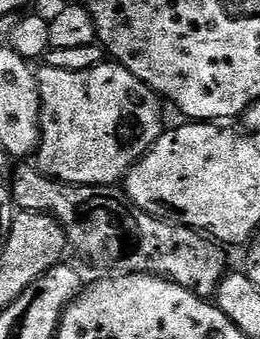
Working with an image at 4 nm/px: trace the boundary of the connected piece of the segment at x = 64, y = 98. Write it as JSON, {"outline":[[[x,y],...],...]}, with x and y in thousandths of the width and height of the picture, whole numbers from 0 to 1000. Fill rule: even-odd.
{"outline":[[[396,183],[338,206],[162,195],[162,204],[142,204],[138,221],[162,292],[162,383],[138,440],[138,484],[212,531],[242,531],[250,543],[450,546],[623,401],[627,298],[473,189]]]}

